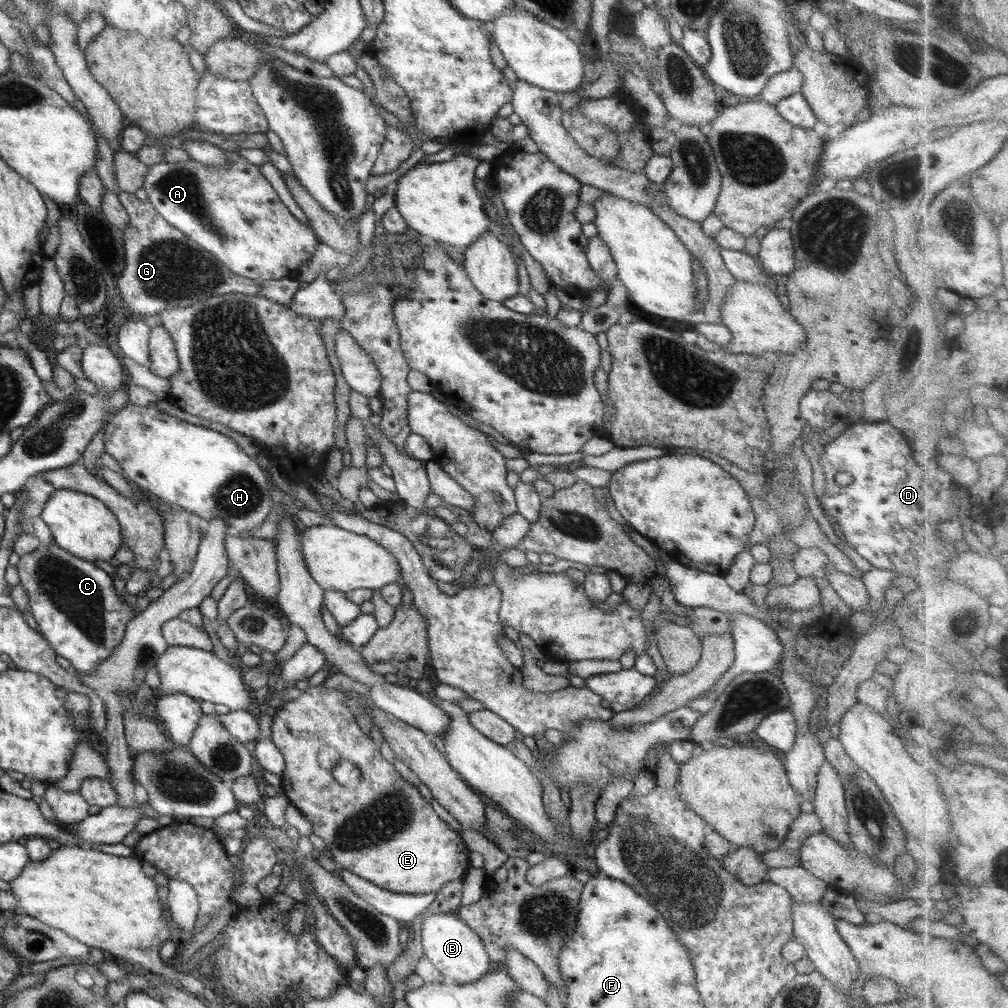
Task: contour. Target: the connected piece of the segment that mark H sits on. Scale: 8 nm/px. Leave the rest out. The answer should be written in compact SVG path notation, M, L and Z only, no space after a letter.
M130 401L110 417L103 431L104 451L119 462L126 476L134 483L167 505L199 516L205 523L213 518L226 518L228 535L252 536L251 532L261 526L276 504L270 494L268 472L243 452L236 442L218 431L188 423L161 412L154 405L142 406Z

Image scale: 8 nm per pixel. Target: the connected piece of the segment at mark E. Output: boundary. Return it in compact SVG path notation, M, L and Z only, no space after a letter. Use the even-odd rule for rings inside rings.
M324 684L309 687L274 714L271 741L282 751L285 760L282 794L311 822L313 832L323 838L325 852L334 861L382 890L394 894L430 894L438 892L448 881L462 880L471 866L471 851L461 833L440 819L418 788L402 779L394 765L382 757L372 737L359 728L356 717L350 713L346 695L343 690L325 688ZM343 758L361 770L358 782L342 786L334 780L331 770Z

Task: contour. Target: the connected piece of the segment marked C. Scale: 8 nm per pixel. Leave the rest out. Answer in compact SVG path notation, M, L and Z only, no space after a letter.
M56 543L38 545L33 551L22 555L15 567L18 569L19 583L28 596L30 619L35 627L45 637L45 640L53 645L58 656L70 661L71 671L76 673L80 680L84 676L92 676L98 670L100 663L110 658L114 648L122 644L126 625L139 612L118 597L112 583L113 578L100 569L96 563L70 554Z

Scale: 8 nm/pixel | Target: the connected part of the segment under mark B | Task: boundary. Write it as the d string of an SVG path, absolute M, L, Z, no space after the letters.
M438 912L424 917L420 924L419 941L423 946L423 956L434 964L445 979L452 979L458 984L465 985L488 973L492 960L486 954L484 943L456 913Z

